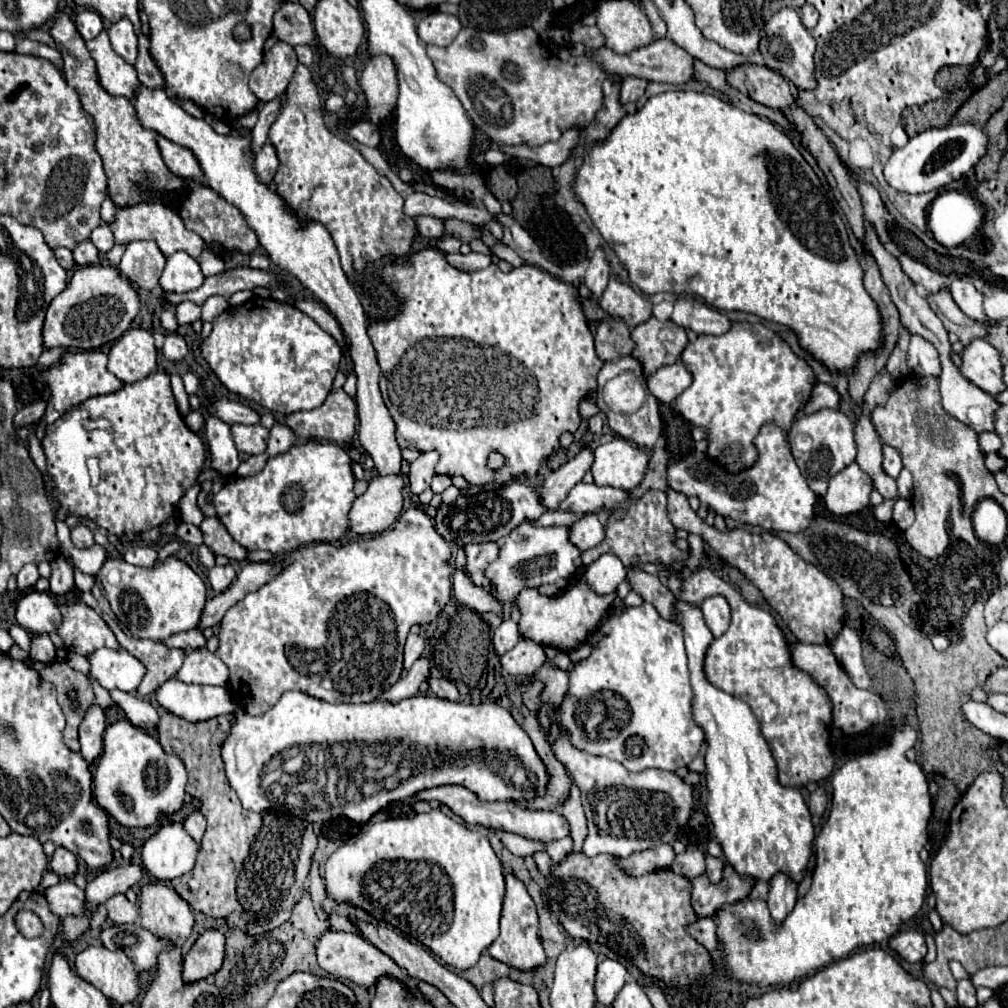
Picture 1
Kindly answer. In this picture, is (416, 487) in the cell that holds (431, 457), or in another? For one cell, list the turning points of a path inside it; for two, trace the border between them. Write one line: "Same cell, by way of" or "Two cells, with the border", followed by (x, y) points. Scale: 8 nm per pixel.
Same cell, by way of (418, 481)

